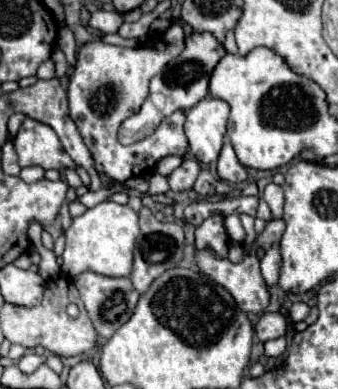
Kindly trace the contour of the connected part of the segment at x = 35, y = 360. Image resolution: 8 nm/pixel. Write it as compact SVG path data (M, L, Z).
M27 353L27 355L23 355L23 359L19 361L19 369L23 371L23 373L33 373L41 363L45 363L45 355L35 355L35 353Z

